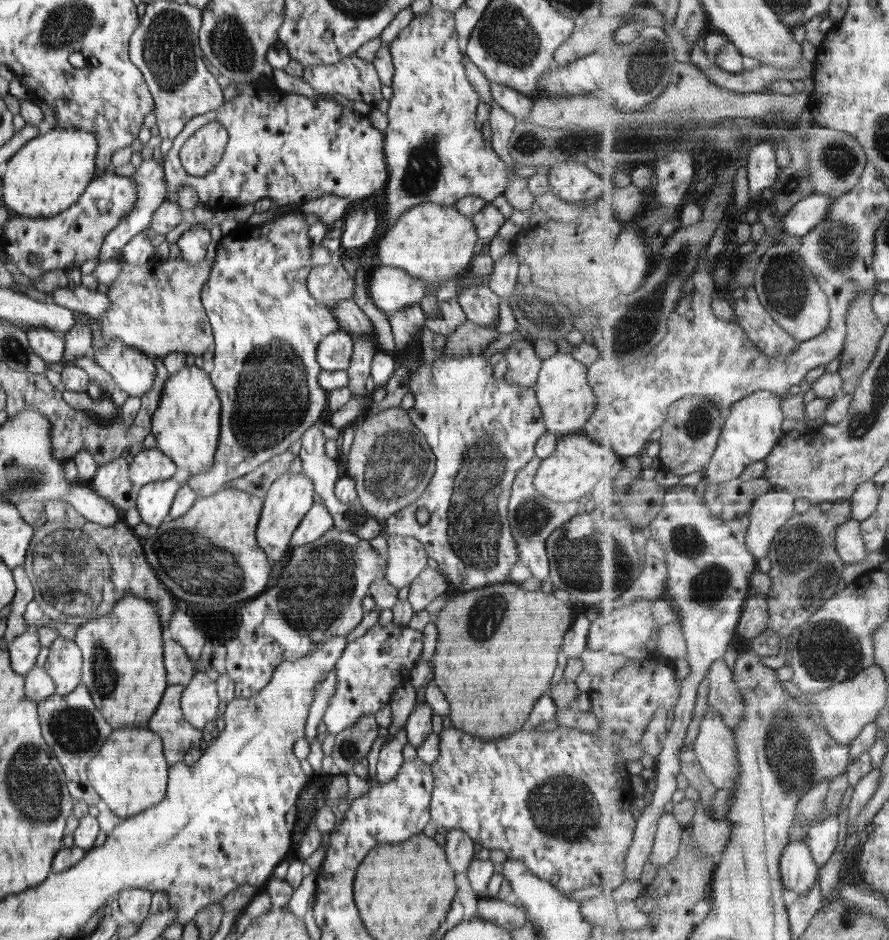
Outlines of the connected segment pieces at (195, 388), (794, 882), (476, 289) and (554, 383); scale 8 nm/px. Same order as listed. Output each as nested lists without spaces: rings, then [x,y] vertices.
[[[186,365],[178,372],[169,374],[161,395],[160,404],[152,416],[151,433],[156,437],[156,448],[170,457],[178,468],[186,468],[191,474],[208,472],[214,466],[214,454],[220,440],[221,402],[209,374],[196,365]]]
[[[806,840],[790,843],[782,857],[782,872],[787,889],[798,891],[798,895],[808,895],[822,880],[821,866]]]
[[[486,284],[466,285],[458,291],[456,299],[468,320],[480,325],[490,325],[498,320],[499,304],[502,299]]]
[[[556,353],[542,360],[532,389],[536,391],[547,432],[560,438],[566,434],[581,434],[584,425],[596,411],[596,393],[588,385],[588,366],[580,363],[570,353]]]

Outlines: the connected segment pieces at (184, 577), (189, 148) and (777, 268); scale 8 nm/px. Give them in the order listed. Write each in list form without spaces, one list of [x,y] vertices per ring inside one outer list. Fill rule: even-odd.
[[[225,486],[208,497],[198,498],[184,516],[166,520],[153,529],[143,541],[144,556],[160,582],[166,585],[166,589],[178,602],[188,600],[196,604],[220,604],[222,600],[240,602],[240,600],[252,598],[256,594],[261,594],[262,590],[268,586],[272,566],[264,550],[258,546],[255,535],[262,506],[263,499],[259,496],[235,487]]]
[[[208,123],[198,129],[183,144],[179,153],[181,165],[191,176],[205,176],[221,162],[229,135],[218,123]]]
[[[778,242],[768,250],[757,268],[755,286],[774,318],[798,340],[815,339],[831,327],[833,321],[831,296],[820,284],[818,275],[813,272],[803,253],[794,250],[792,246]]]

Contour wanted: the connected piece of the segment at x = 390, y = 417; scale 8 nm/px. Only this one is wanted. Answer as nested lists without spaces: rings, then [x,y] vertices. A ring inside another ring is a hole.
[[[400,407],[385,409],[377,414],[368,415],[362,418],[362,421],[356,420],[356,433],[354,433],[353,442],[348,452],[348,462],[346,470],[348,476],[352,477],[357,490],[358,502],[366,510],[376,517],[380,522],[396,514],[401,508],[411,506],[416,502],[420,495],[426,490],[426,486],[434,476],[434,451],[430,449],[424,433],[412,424],[408,416],[402,412]]]

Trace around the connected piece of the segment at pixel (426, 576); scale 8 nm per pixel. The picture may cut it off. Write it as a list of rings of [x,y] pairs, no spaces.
[[[428,566],[414,578],[409,586],[410,594],[407,600],[411,603],[415,613],[425,610],[440,594],[454,593],[446,575]]]

